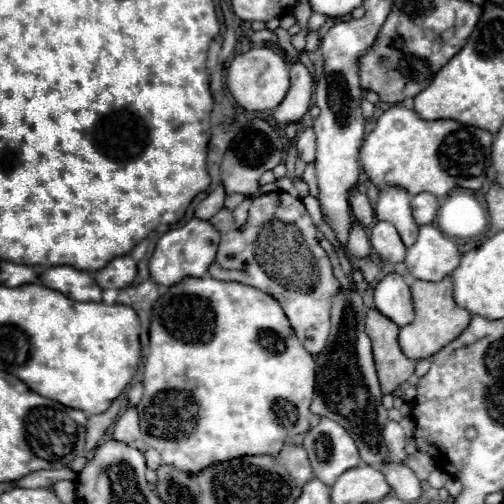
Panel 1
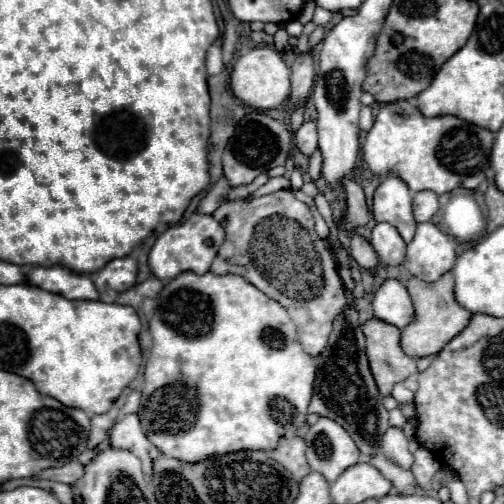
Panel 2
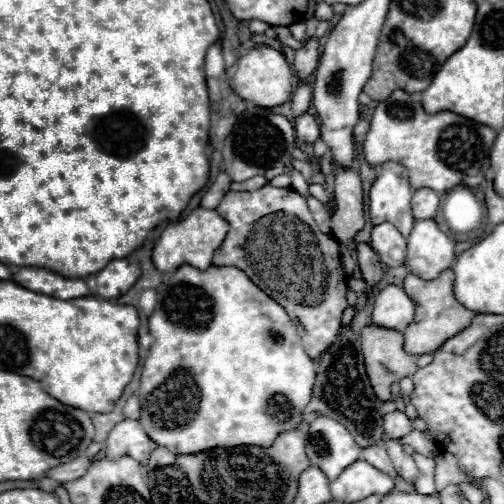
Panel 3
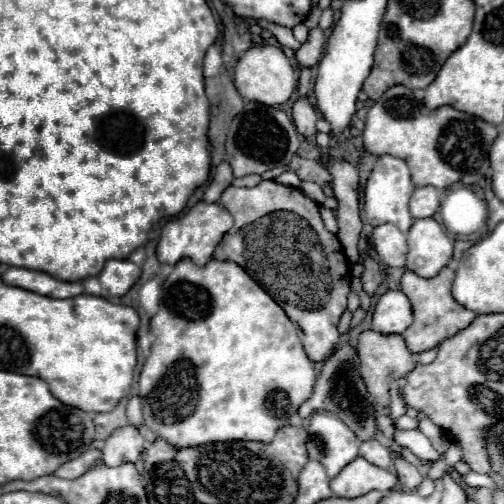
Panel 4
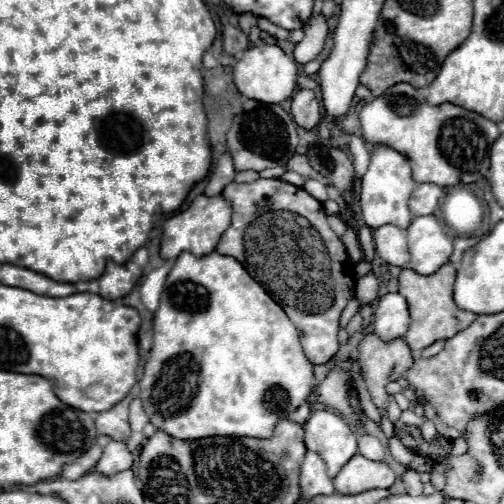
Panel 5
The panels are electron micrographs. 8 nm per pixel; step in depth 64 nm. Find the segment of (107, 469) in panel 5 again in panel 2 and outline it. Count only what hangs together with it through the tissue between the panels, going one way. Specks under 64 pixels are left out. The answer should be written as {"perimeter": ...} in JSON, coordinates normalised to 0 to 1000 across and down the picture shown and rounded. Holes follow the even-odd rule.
{"perimeter":[[[254,821],[246,833],[238,833],[222,849],[218,885],[238,889],[238,893],[258,893],[262,901],[270,901],[286,921],[286,937],[302,940],[302,913],[298,913],[302,877],[286,865],[286,857],[278,849],[278,833],[270,821]]]}

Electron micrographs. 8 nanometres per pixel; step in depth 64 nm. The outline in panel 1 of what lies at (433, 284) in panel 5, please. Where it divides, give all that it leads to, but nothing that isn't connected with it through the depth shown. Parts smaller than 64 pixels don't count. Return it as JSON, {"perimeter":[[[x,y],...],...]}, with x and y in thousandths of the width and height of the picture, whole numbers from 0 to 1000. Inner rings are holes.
{"perimeter":[[[885,548],[873,560],[841,560],[841,556],[821,556],[813,563],[813,579],[817,579],[817,599],[821,599],[821,615],[825,615],[825,631],[821,639],[806,643],[802,651],[794,651],[794,690],[798,698],[817,710],[817,714],[833,714],[833,710],[849,710],[857,702],[865,702],[873,690],[881,690],[889,679],[897,679],[909,663],[917,663],[917,655],[933,643],[937,623],[921,611],[913,611],[901,591],[897,591],[897,556],[893,548]]]}

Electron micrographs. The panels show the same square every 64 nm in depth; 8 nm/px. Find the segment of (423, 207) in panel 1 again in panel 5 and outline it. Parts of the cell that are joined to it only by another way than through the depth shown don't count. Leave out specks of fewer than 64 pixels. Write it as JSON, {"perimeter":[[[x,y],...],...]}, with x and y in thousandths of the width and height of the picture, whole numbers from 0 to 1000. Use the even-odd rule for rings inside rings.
{"perimeter":[[[833,365],[813,389],[813,421],[821,429],[857,425],[865,417],[877,385],[881,385],[881,377],[865,365]]]}

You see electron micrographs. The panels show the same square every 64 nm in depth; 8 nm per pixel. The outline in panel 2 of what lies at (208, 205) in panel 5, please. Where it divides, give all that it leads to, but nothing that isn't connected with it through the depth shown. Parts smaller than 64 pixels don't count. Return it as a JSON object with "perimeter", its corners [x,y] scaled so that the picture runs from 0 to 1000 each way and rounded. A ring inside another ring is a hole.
{"perimeter":[[[385,421],[369,440],[353,444],[353,448],[337,448],[329,460],[317,464],[317,472],[310,476],[310,484],[302,488],[298,508],[294,508],[298,536],[317,556],[345,552],[369,536],[381,536],[389,544],[409,544],[417,536],[417,524],[429,512],[429,500],[440,480],[444,480],[440,444],[433,437],[425,437],[425,429],[405,429],[397,421]]]}

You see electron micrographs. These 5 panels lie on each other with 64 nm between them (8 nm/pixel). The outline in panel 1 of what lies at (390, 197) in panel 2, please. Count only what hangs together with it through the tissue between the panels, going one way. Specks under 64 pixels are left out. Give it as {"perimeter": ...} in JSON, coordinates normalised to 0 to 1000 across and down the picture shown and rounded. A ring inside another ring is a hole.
{"perimeter":[[[770,369],[754,377],[754,389],[742,413],[750,437],[766,437],[786,448],[806,488],[817,488],[829,468],[829,444],[817,433],[813,397],[817,397],[817,385],[810,385],[802,373]]]}

